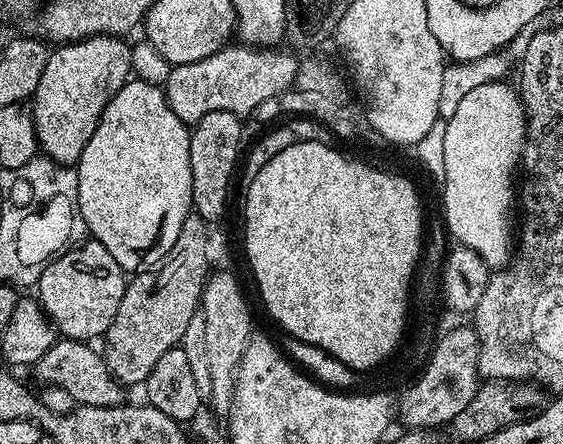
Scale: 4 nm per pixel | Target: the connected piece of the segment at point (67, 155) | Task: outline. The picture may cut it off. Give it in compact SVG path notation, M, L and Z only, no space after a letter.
M87 35L85 39L77 39L75 43L63 43L51 50L48 65L44 65L44 74L40 76L40 85L36 85L32 100L38 146L45 158L63 165L77 164L84 153L84 145L88 145L92 133L96 133L96 125L108 101L112 101L114 94L131 78L131 44L126 42L125 38L116 35Z

